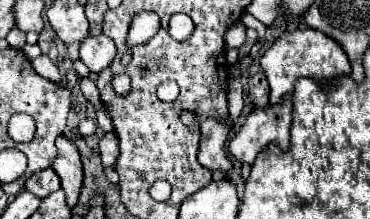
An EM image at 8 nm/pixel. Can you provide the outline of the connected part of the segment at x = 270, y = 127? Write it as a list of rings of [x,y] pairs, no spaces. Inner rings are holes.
[[[288,93],[282,103],[268,107],[254,107],[246,123],[228,143],[232,157],[242,163],[254,163],[256,155],[270,143],[286,149],[292,125],[292,95]]]

